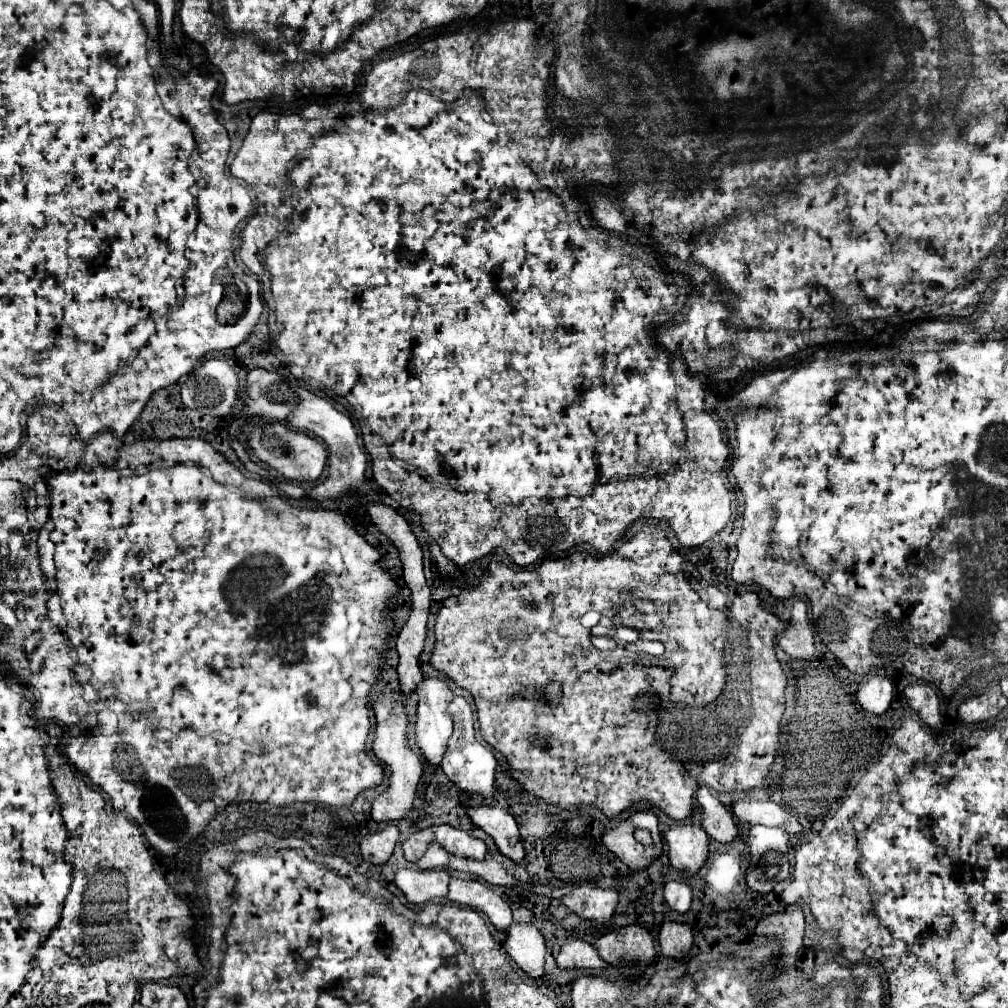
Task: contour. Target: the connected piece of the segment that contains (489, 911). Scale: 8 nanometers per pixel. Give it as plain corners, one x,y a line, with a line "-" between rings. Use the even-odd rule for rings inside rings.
453,878
449,884
449,900
481,910
499,932
505,932
513,924
509,904
479,880

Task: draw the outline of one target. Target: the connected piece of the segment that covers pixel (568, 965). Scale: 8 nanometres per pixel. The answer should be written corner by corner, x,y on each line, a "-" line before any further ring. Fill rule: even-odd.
571,938
559,952
557,956
557,966
563,970
573,970
573,968
607,968
609,964
599,958
595,948
589,942
583,942
579,938

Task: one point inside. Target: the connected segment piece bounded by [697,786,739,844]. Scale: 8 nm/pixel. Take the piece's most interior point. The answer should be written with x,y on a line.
718,822

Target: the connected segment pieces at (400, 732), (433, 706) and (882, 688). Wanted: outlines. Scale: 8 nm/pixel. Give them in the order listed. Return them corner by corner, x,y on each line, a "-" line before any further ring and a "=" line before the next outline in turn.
385,692
373,706
375,716
377,716
377,732
375,732
375,742
373,742
373,752
375,756
389,766
391,770
391,782
389,788
379,794
373,802
371,818
375,822
395,822
407,818
407,814
413,808
413,798
417,790
417,782
423,772
421,758
407,748
407,714
405,714
405,704
403,696
399,692
=
425,678
417,686
419,708
417,708
417,746
425,760
433,766
441,764
447,750
447,742
453,734
453,720
447,712
455,694
441,678
=
869,674
867,682
861,684
861,688
857,692
857,700
865,712
881,716
889,710
893,692
895,692
895,686
891,680
877,676
877,674

